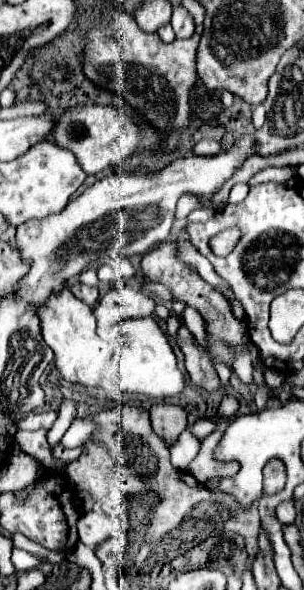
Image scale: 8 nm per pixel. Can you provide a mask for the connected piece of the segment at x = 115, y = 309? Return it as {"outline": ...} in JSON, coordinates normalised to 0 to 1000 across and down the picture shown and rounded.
{"outline":[[[391,483],[359,490],[313,517],[313,537],[326,554],[372,554],[424,537],[490,537],[510,510],[464,486]]]}

